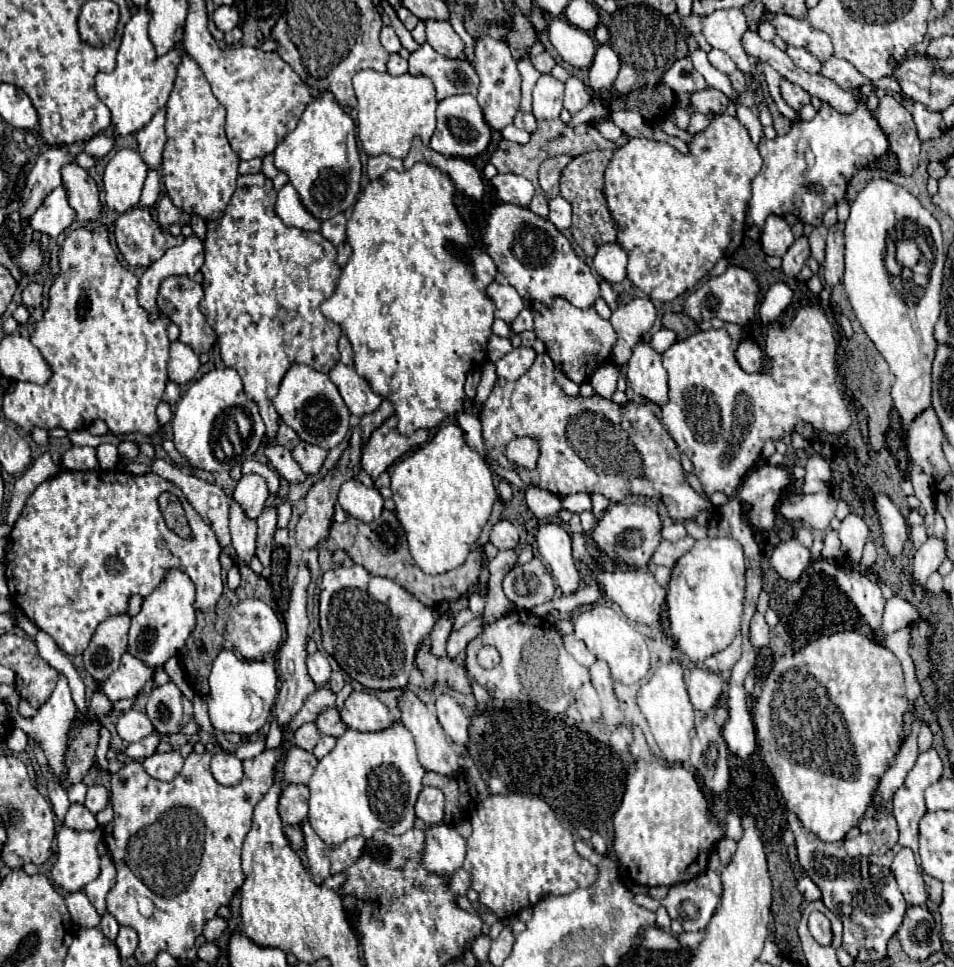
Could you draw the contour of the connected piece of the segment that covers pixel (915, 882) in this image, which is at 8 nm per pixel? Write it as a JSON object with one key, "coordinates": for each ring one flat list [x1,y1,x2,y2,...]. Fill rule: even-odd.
{"coordinates":[[902,848,894,862,892,862,892,874,896,876,896,882,904,894,906,904,910,906,926,906,928,894,926,894,926,886,922,880,922,874,916,866,914,854,910,848]]}

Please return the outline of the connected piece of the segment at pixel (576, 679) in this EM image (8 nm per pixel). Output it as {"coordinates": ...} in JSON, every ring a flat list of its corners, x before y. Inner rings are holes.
{"coordinates":[[512,610,508,614,504,614,500,620,492,622,488,628,484,628,482,634,478,634,472,642,468,642,468,646,464,648,464,668,468,672,468,676,478,682,482,688,486,688,496,700,516,700,516,702,532,702,538,704,542,710,546,712,556,712,562,714,566,712,572,704,574,704,574,692,586,684,590,680,588,668,584,668,580,662,576,662,564,648,562,636,560,632,546,620,540,616,534,616,528,610],[492,644,500,656,502,662,498,666,494,666,492,670,484,670,478,662,476,662,476,654,482,646]]}

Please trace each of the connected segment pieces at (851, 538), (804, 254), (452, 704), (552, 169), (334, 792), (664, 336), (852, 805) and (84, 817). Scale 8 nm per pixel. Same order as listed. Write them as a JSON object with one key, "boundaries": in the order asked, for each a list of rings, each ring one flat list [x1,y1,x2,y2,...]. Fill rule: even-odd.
{"boundaries":[[[848,514,838,530,840,542,842,542,842,550,844,554,852,560,852,562,860,562,862,558,862,548,868,540,868,526,864,524,862,518,858,518,856,514]],[[802,236,782,256,782,272,788,278,794,278,800,272,800,268,806,264,808,256,810,256,810,244,808,244,808,238]],[[440,694,436,700,436,712,438,712,438,722,442,724,446,736,452,742,466,748,470,742,470,736,468,736,470,718,460,708,460,704,450,694]],[[554,156,548,158,540,164,538,170,538,184,542,188,542,192,546,194,546,198,556,198,558,196,558,178,560,178,560,170,572,160,572,156]],[[394,724,388,730,376,734,362,734,356,730,346,730,338,740,336,748,318,760,316,772,310,778,310,800,308,800,308,822,314,832,326,842,330,848,340,846,344,840,354,836,364,836,366,842,372,842,376,830,384,830,388,834,400,836,414,828,414,804,422,790,424,768,416,758,416,746,412,734,402,726]],[[660,328,658,332,652,334,652,338,650,338,648,344,650,344,658,354,664,354,674,342,676,342,676,334,672,334,672,330]],[[857,630,820,636,804,650,782,656,774,664,754,704,756,736,762,760,770,768,788,810,800,818,808,832,824,842,836,842,844,840,846,832,858,824,872,804,882,774,894,764,906,738,906,710,908,700,898,658]],[[74,804,70,806,70,810,64,816,62,822,66,828,72,828,76,832,84,832,84,830,96,830,98,822,94,818,94,814,90,810,84,810,82,804]]]}

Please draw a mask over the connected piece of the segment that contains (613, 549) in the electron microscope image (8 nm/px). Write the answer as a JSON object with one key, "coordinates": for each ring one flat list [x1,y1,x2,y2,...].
{"coordinates":[[610,504,600,522,592,530,592,540,598,552,606,554,612,562,620,562,632,568,642,568,650,562,654,550,660,544,660,516,648,506,638,504]]}

